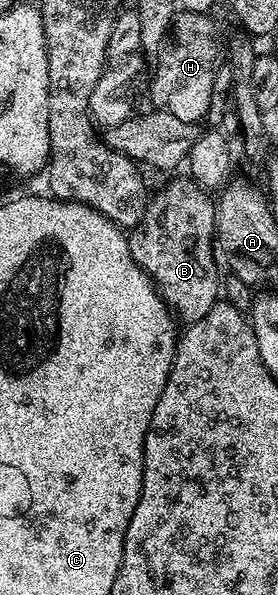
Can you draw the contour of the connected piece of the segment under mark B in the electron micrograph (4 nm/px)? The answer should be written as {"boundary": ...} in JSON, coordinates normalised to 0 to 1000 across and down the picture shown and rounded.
{"boundary":[[[701,303],[615,304],[532,336],[514,370],[457,402],[478,435],[543,464],[604,519],[658,543],[723,536],[795,499],[795,457],[773,440],[777,339],[759,331]]]}

